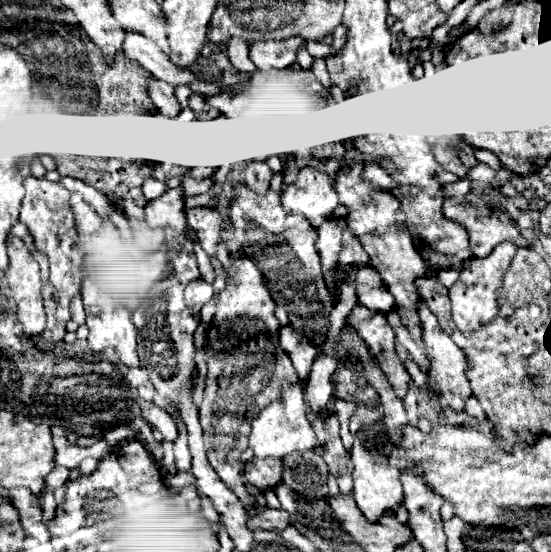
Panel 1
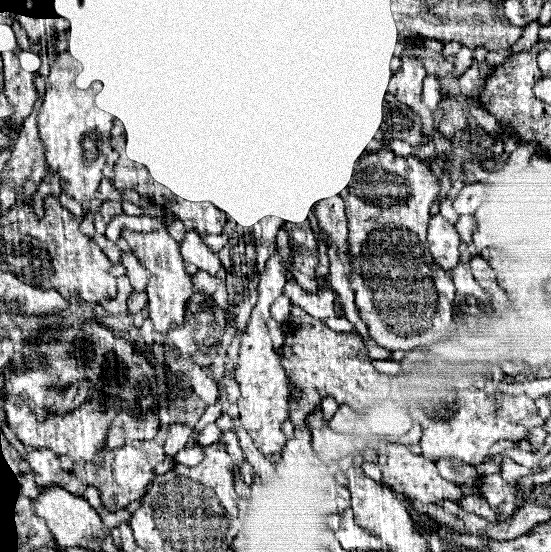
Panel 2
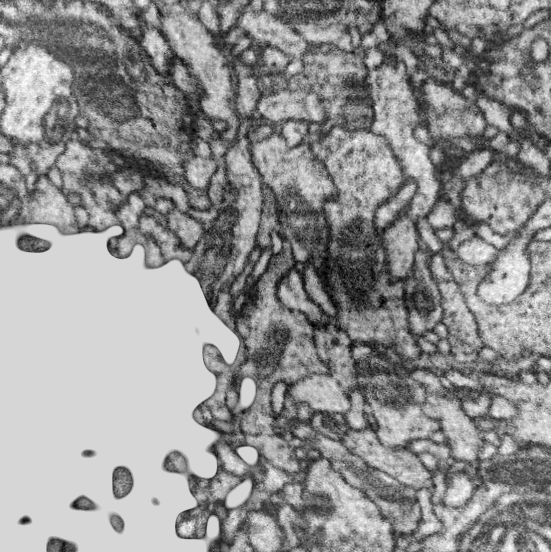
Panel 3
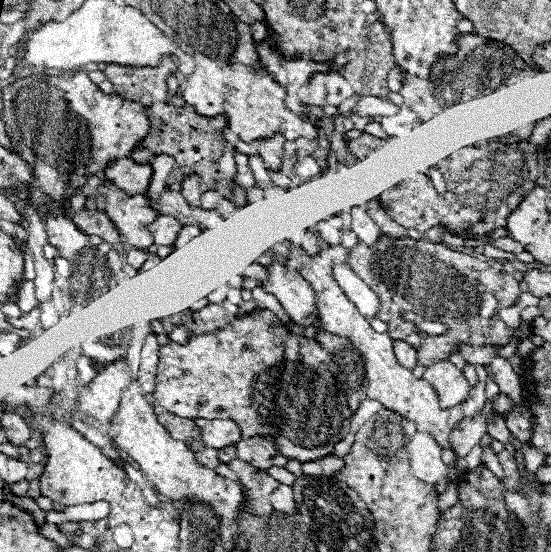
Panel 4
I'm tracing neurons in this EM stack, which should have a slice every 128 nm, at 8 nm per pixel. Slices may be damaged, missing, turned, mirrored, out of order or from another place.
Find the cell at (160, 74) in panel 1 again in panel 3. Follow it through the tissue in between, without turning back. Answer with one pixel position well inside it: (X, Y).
(152, 42)

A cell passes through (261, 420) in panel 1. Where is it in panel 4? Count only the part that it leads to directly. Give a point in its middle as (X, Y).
(425, 462)

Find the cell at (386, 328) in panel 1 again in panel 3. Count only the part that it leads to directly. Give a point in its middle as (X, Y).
(370, 310)

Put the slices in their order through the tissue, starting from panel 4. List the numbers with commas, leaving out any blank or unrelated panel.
4, 2, 3, 1

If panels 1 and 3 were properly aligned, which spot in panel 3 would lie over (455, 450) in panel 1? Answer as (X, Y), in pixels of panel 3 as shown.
(481, 398)

